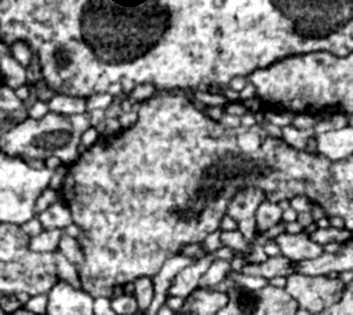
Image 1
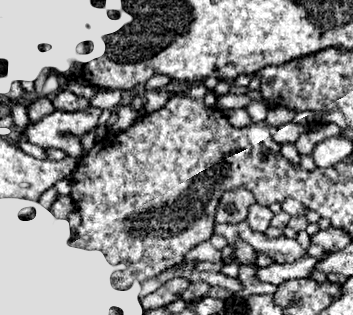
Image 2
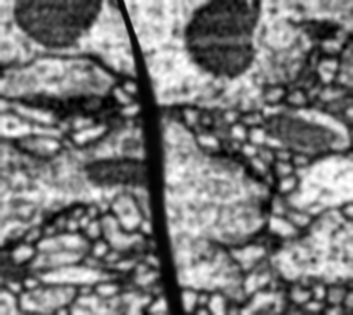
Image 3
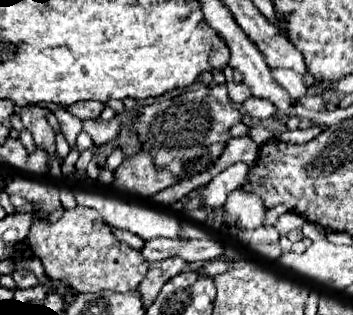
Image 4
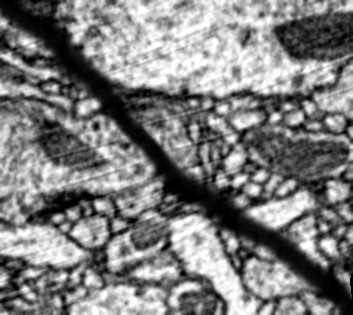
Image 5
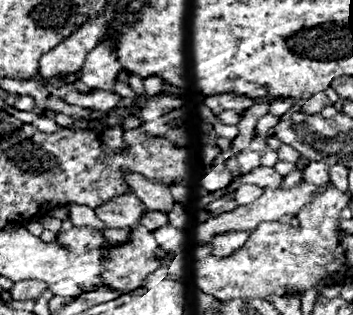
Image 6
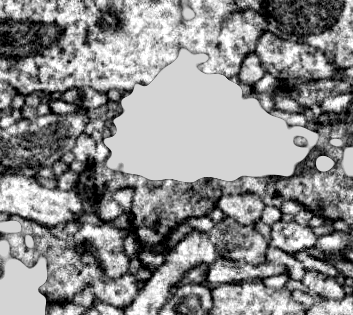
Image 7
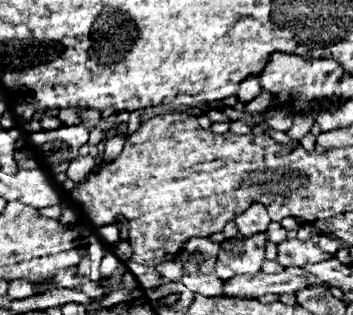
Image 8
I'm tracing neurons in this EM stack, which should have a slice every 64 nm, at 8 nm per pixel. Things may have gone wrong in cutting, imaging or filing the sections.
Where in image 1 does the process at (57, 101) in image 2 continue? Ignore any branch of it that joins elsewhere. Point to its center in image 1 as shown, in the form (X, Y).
(64, 105)

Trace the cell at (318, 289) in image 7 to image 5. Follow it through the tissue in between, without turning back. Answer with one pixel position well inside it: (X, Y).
(57, 280)

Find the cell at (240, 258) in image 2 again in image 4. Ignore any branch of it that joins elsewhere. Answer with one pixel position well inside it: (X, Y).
(239, 207)

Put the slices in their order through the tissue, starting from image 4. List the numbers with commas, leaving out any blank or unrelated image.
4, 6, 5, 7, 8, 3, 1, 2

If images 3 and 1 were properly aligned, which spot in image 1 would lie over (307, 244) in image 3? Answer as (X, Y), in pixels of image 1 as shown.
(35, 253)

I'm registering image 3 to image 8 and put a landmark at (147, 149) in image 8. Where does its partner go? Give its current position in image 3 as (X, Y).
(178, 150)

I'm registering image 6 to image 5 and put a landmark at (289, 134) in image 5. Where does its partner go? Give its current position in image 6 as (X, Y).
(316, 118)

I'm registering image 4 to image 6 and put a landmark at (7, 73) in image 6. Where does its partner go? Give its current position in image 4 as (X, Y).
(340, 77)

